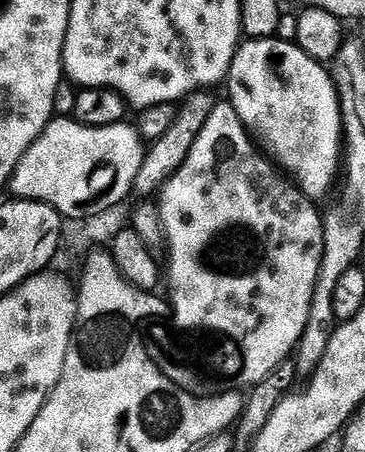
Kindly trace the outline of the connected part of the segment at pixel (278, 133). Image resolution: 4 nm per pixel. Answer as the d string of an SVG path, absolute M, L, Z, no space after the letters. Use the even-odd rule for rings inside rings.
M275 36L243 41L232 60L228 75L228 101L236 108L243 126L304 194L315 200L331 193L343 161L341 104L338 100L338 86L333 77L330 79L329 73L331 71L323 63L309 58L297 44L284 42Z

